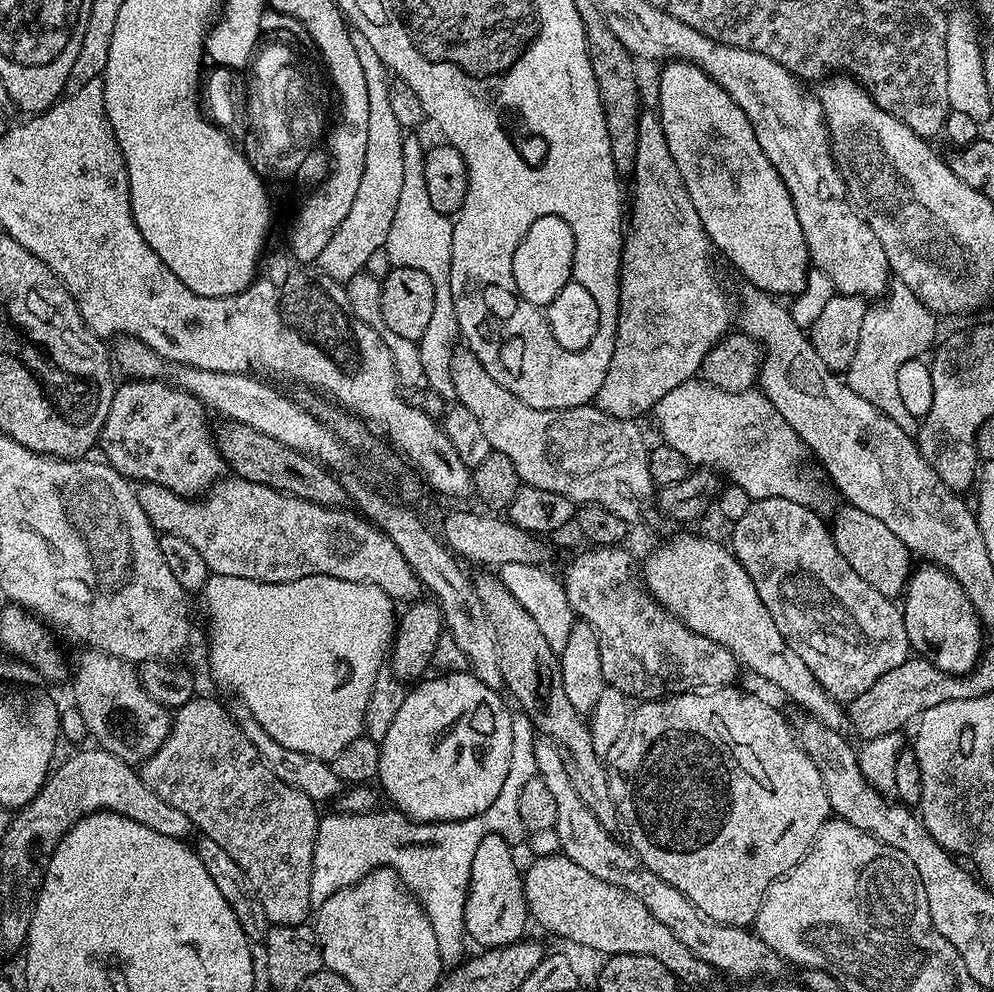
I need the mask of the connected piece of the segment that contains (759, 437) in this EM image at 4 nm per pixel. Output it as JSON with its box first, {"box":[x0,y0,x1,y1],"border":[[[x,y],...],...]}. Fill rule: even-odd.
{"box":[654,378,824,506],"border":[[[700,378],[682,382],[682,386],[674,386],[666,398],[657,402],[654,409],[656,424],[660,427],[663,443],[674,446],[678,454],[688,460],[689,465],[703,466],[723,474],[733,484],[746,490],[749,501],[755,502],[766,496],[777,496],[793,500],[799,504],[816,506],[824,496],[824,488],[816,481],[812,472],[800,472],[800,459],[806,456],[804,443],[800,436],[783,418],[776,413],[774,406],[759,390],[747,392],[727,392],[713,388],[711,384]]]}

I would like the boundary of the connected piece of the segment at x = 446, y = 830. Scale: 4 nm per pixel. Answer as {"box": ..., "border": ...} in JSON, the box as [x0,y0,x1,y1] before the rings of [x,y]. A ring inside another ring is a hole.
{"box":[312,714,537,961],"border":[[[523,714],[513,715],[510,774],[506,774],[506,782],[502,782],[498,798],[494,798],[492,805],[481,816],[446,824],[400,822],[404,824],[398,825],[392,832],[392,820],[383,810],[321,815],[312,859],[313,905],[320,905],[338,890],[356,884],[374,871],[389,868],[423,908],[434,932],[441,961],[459,961],[460,951],[466,945],[464,902],[468,897],[474,850],[478,850],[478,842],[482,842],[482,838],[492,833],[509,834],[521,827],[518,795],[526,782],[537,775],[534,762],[536,743],[531,720]]]}

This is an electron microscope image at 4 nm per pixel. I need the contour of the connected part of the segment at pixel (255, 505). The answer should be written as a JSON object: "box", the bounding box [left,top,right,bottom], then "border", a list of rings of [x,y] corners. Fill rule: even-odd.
{"box":[135,474,422,602],"border":[[[235,474],[225,475],[208,489],[203,498],[179,496],[157,484],[141,483],[135,489],[136,501],[157,533],[178,535],[198,550],[209,573],[217,576],[246,578],[263,584],[285,584],[298,578],[329,576],[355,584],[373,584],[393,601],[416,602],[421,599],[422,585],[414,570],[402,558],[398,546],[371,521],[343,507],[327,508],[288,496],[265,484],[243,480]]]}

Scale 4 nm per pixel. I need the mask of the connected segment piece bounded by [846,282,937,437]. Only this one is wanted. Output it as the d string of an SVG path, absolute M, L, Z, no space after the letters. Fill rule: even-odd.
M893 283L886 295L869 307L866 318L862 318L858 350L854 350L854 358L846 373L846 383L852 387L854 394L866 398L870 406L882 410L886 418L898 422L898 426L902 426L904 433L910 437L915 437L918 431L918 420L910 414L910 410L906 410L898 395L898 369L902 362L923 357L923 352L927 353L933 347L937 339L936 320L934 313L919 300L914 290L910 290L910 286Z

